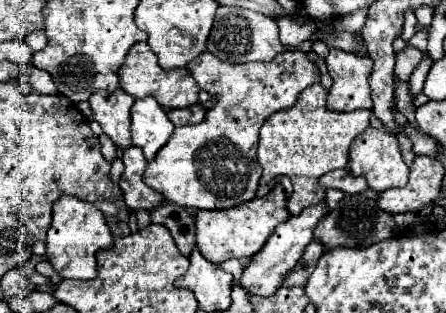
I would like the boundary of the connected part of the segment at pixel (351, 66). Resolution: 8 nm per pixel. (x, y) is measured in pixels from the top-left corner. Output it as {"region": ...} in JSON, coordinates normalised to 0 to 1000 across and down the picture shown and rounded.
{"region":[[[740,157],[731,182],[735,233],[749,252],[735,291],[740,355],[798,355],[834,348],[825,246],[834,233],[830,182],[807,182],[762,157]]]}

